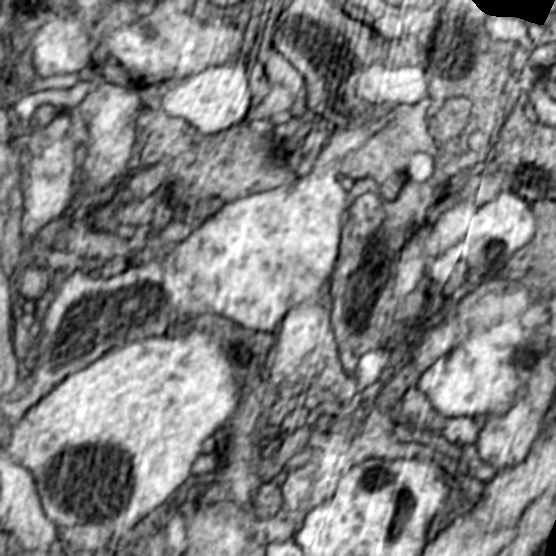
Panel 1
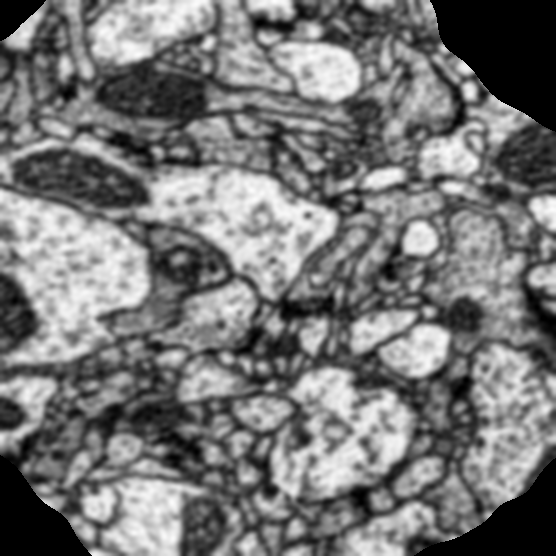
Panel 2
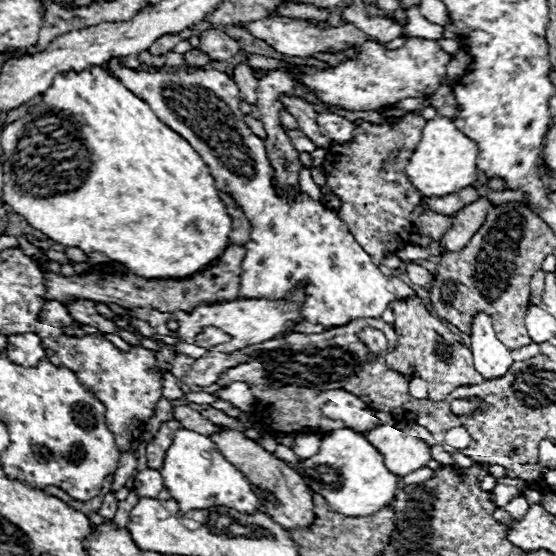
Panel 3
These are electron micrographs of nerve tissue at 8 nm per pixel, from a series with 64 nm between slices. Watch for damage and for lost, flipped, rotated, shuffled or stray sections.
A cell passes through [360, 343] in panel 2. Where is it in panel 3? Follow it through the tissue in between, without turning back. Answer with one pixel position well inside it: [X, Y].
[405, 454]

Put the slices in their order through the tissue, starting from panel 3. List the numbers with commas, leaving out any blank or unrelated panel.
3, 1, 2

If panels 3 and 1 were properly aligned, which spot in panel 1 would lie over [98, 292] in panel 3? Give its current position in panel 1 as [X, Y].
[248, 452]

